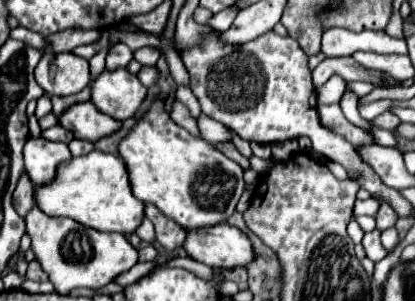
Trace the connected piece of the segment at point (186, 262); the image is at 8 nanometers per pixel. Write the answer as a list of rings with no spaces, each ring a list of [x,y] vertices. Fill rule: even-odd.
[[[176,257],[168,262],[165,262],[163,265],[168,267],[181,267],[187,269],[205,281],[211,281],[214,276],[214,271],[212,268],[194,261],[190,257]]]

